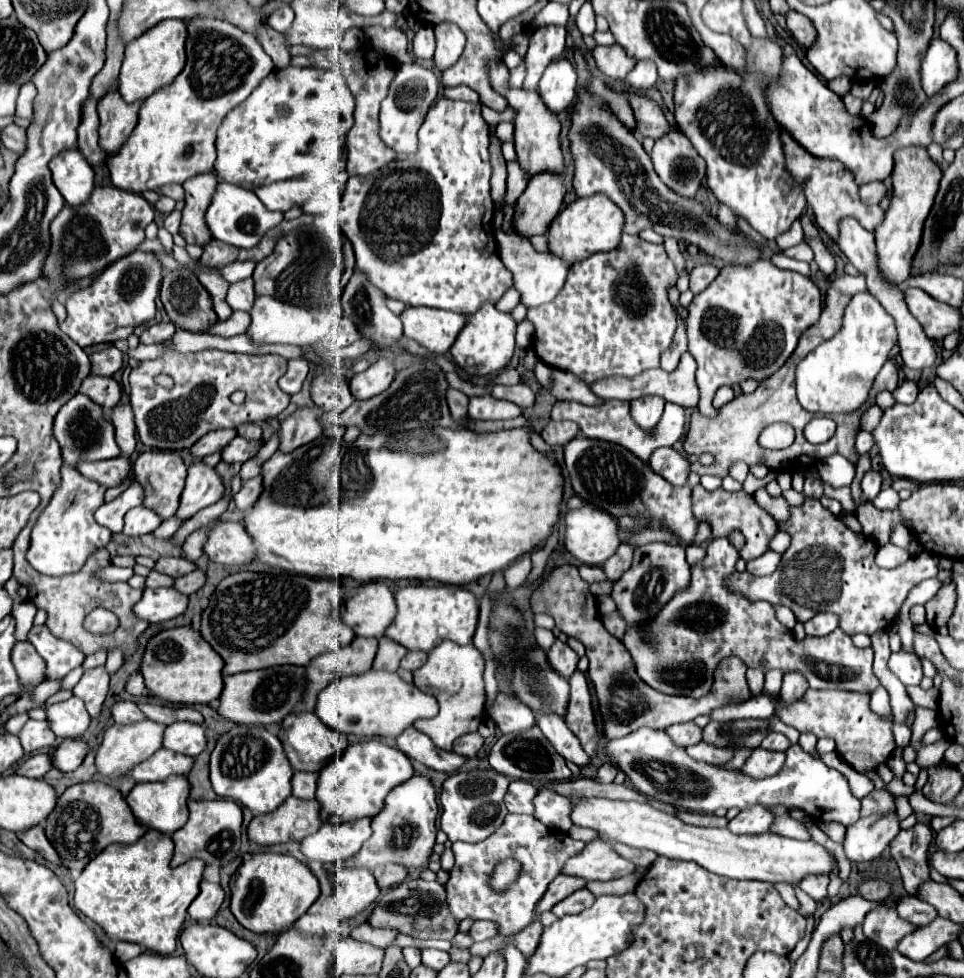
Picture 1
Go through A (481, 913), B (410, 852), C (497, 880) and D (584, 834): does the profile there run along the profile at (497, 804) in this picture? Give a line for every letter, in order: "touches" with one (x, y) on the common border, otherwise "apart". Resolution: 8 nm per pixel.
A: touches (486, 837)
B: touches (439, 810)
C: apart
D: apart

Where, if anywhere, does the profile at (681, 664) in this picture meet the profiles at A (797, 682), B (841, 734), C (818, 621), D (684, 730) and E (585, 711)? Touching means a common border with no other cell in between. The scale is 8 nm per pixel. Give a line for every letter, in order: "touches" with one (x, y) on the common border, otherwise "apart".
A: touches (803, 676)
B: touches (841, 689)
C: touches (822, 635)
D: apart
E: apart

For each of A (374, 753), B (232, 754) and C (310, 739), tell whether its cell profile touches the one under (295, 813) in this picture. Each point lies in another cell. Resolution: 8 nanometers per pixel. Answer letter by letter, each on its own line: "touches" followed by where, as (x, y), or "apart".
A: touches (320, 809)
B: touches (274, 809)
C: apart

